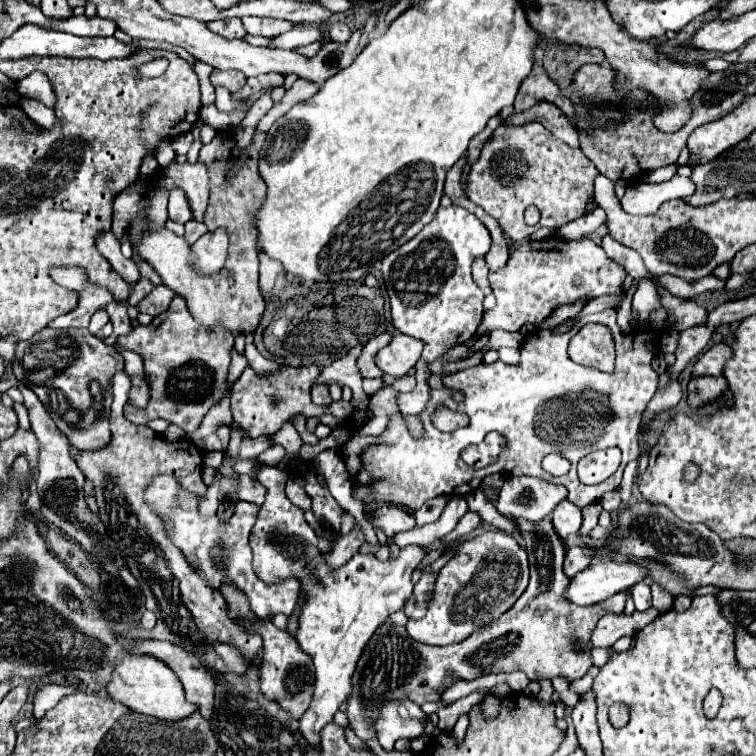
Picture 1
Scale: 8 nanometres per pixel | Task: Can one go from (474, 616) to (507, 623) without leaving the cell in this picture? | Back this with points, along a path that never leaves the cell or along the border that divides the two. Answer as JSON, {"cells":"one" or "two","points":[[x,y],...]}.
{"cells":"two","points":[[461,641],[476,632],[478,628],[481,628],[481,625],[486,625],[495,617],[500,617],[501,613],[509,610],[519,598]]}

